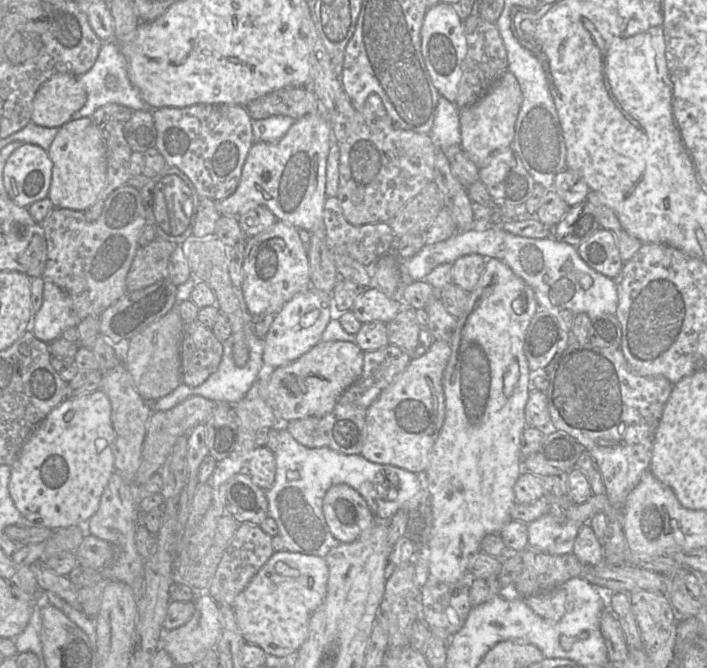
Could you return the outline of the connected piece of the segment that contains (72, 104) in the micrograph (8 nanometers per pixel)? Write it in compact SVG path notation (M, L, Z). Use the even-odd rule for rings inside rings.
M57 73L41 84L33 100L31 122L42 127L61 127L86 102L86 91L77 77Z

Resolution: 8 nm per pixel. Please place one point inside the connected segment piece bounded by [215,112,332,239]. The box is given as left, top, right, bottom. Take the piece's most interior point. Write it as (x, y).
(288, 177)

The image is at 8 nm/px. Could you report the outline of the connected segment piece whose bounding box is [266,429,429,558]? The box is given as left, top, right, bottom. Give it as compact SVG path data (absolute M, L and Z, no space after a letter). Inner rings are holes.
M279 429L279 445L274 453L276 460L276 474L273 486L266 491L269 517L274 519L279 534L284 542L285 550L325 558L329 551L339 543L332 535L323 515L323 499L326 491L336 484L347 484L355 489L366 501L376 519L391 519L399 510L404 510L412 522L422 521L419 516L426 509L429 502L425 487L424 475L392 466L368 461L361 454L345 455L327 447L308 448L298 443L286 429ZM287 471L299 473L294 481L287 479Z

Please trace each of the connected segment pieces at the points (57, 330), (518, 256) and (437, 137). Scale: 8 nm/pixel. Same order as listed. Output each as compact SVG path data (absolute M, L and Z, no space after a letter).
M44 279L43 302L33 316L32 333L50 343L69 327L78 326L81 318L71 297L50 279Z
M476 225L468 231L457 231L445 241L425 244L416 255L403 262L413 281L419 281L425 280L437 266L453 264L458 258L469 254L496 258L506 264L533 289L539 308L549 311L570 310L574 314L585 313L589 319L603 313L615 315L618 296L614 280L589 267L579 256L575 246L559 242L553 237L526 238L509 233L500 226Z
M440 95L430 136L437 150L443 152L447 147L461 145L459 109Z

